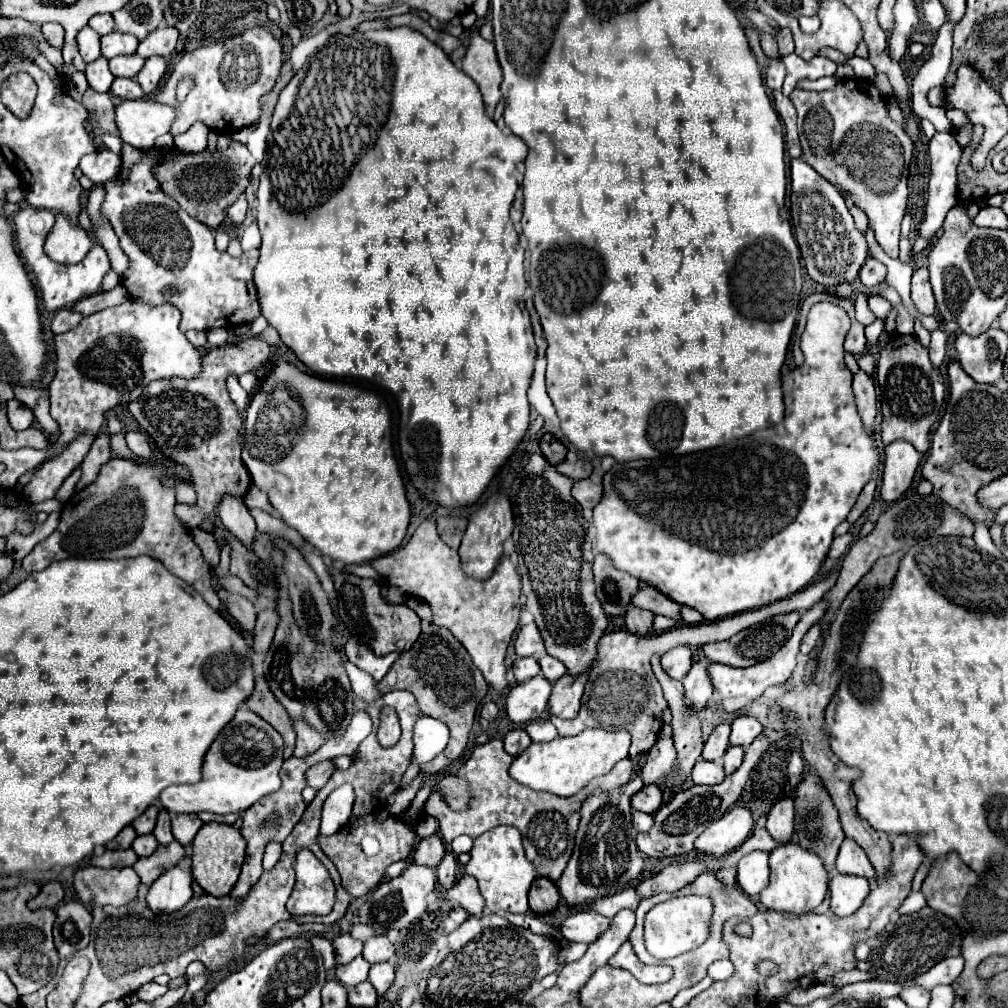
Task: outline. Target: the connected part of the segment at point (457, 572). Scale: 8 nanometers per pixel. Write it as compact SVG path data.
M429 516L413 532L405 546L377 560L371 560L369 564L389 582L389 586L399 588L411 598L427 602L433 612L431 622L435 626L449 628L449 632L465 646L465 650L473 658L473 664L483 672L485 680L495 690L507 688L503 660L513 632L517 630L521 596L521 578L517 566L507 556L501 556L497 568L487 580L475 580L465 576L459 552L449 548L441 540L437 532L437 522L433 516Z

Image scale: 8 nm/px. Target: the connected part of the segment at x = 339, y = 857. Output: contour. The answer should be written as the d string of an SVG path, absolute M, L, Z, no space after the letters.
M373 810L365 816L353 816L339 832L331 836L321 834L317 838L325 856L337 866L343 888L355 898L369 894L381 882L385 868L393 862L409 858L415 846L415 832L411 828L405 828L405 824L395 816L377 820L377 814L379 810Z

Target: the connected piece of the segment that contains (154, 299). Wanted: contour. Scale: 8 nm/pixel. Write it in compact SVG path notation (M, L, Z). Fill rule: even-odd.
M155 148L145 150L143 158L133 164L133 168L125 174L119 170L117 176L105 184L103 216L111 222L123 252L131 260L123 286L133 300L147 304L169 302L177 306L183 314L179 324L181 332L219 326L235 328L253 322L261 312L257 288L253 284L253 268L259 260L259 250L243 252L241 258L233 258L227 252L221 254L215 248L213 230L189 216L173 198L161 192L153 176L153 166L157 166L157 162L161 162L159 152Z

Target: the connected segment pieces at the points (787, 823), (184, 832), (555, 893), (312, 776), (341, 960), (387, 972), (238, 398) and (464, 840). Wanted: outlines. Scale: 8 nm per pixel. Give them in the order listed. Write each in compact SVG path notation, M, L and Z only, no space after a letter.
M781 798L773 804L773 808L767 814L767 832L779 840L779 842L789 842L795 826L795 808L793 808L793 798Z
M175 814L171 820L173 826L173 836L179 844L187 846L193 842L195 834L199 832L199 828L203 826L203 822L199 820L197 814Z
M535 878L529 890L529 906L537 914L547 914L557 908L559 902L559 890L555 882L545 878Z
M332 763L329 764L329 767L324 768L321 766L316 766L309 768L307 770L307 784L309 786L313 786L315 790L319 790L319 788L323 788L325 786L325 782L331 778L331 774L337 770L337 766L334 766Z
M341 934L333 938L333 950L337 964L349 964L353 958L357 958L363 950L363 942L355 940L351 934Z
M391 962L371 966L371 970L369 970L369 982L375 986L375 990L377 990L379 994L387 992L389 986L393 984L393 976L395 976L393 972L395 972L395 968L393 968Z
M230 375L227 378L226 384L230 398L237 406L239 412L245 412L250 401L250 395L240 386L238 377L235 375Z
M459 836L459 838L455 838L455 840L451 842L451 850L459 856L459 854L463 854L463 852L469 852L469 850L471 850L471 844L473 844L473 840L471 840L469 836Z

